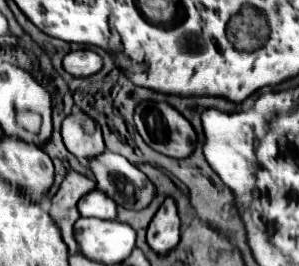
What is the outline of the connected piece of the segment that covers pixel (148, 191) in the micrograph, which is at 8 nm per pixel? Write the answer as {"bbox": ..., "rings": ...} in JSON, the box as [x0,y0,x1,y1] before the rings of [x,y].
{"bbox":[87,150,155,210],"rings":[[[105,150],[99,156],[91,156],[87,166],[97,178],[97,188],[111,196],[117,206],[141,210],[153,200],[155,186],[127,158]]]}

